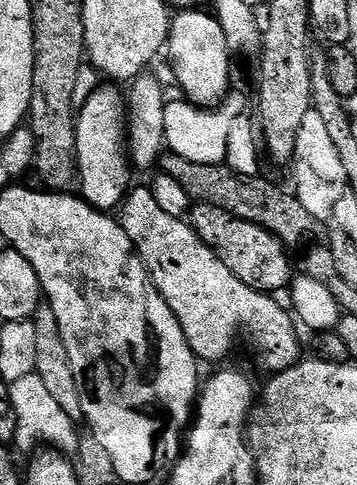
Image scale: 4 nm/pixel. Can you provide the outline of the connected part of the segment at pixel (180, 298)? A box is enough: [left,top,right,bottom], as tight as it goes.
[119,187,303,374]

